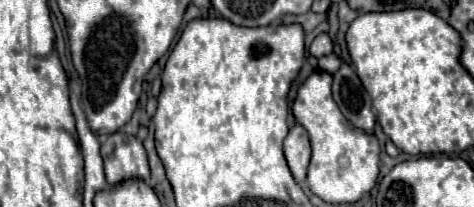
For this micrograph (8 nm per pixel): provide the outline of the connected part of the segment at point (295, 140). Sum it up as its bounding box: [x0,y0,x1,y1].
[284,124,310,184]

